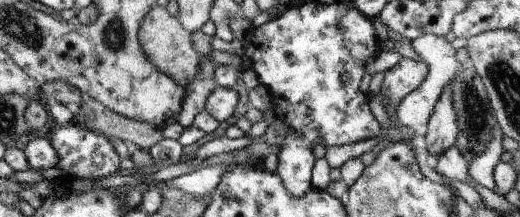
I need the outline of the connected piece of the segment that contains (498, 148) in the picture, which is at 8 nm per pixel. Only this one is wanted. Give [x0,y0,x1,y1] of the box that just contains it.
[468,126,504,192]

